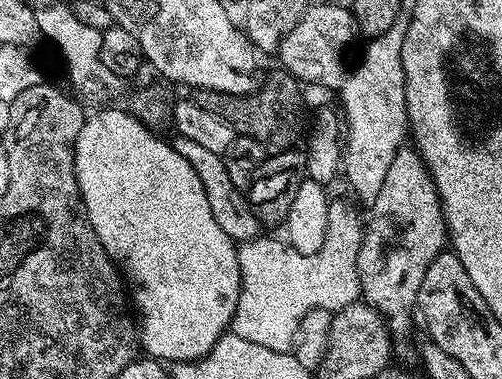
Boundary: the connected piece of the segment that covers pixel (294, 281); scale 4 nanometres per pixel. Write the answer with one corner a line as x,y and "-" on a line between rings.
329,201
326,240
313,254
303,254
287,241
267,236
239,243
240,295
231,333
274,352
291,351
296,344
298,324
302,324
306,312
314,308
335,312
361,297
358,252
365,223
362,214
360,218
355,210
357,207
349,202

